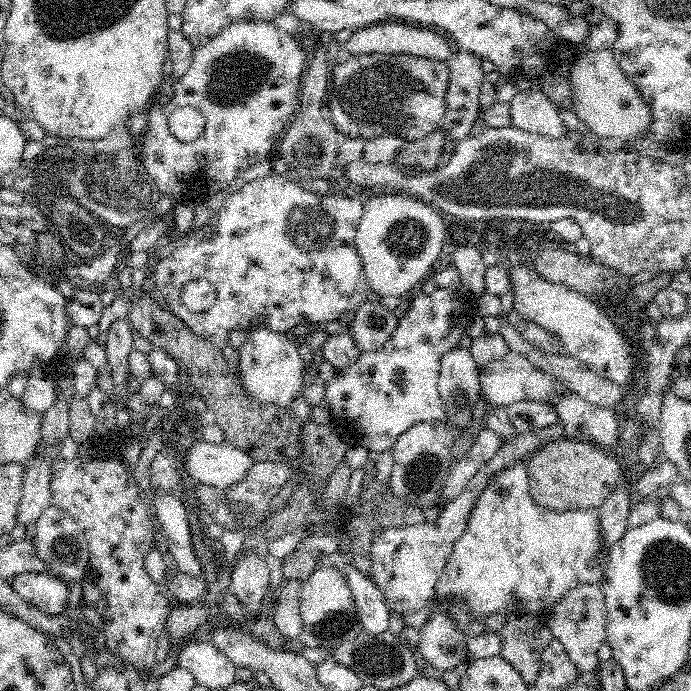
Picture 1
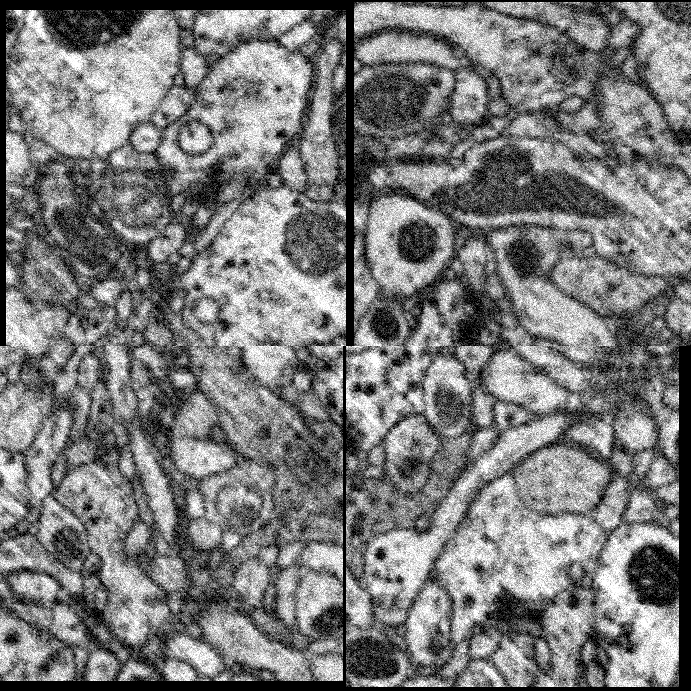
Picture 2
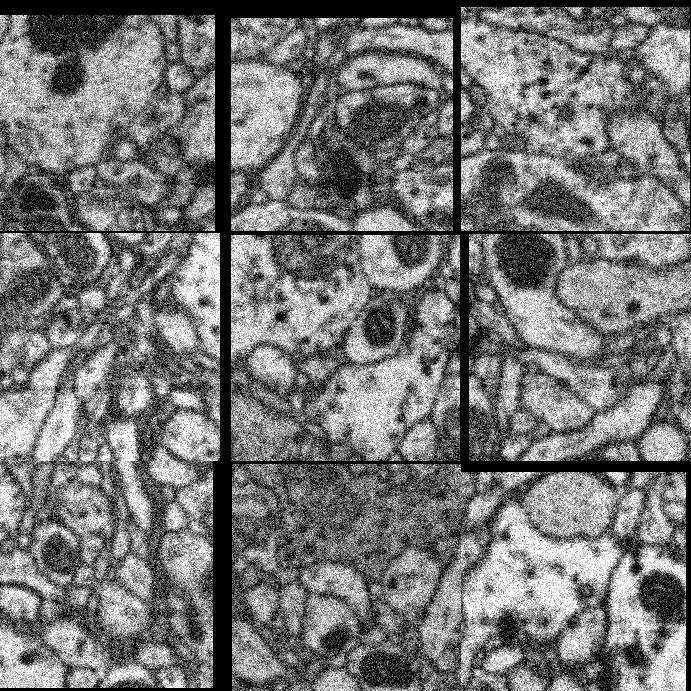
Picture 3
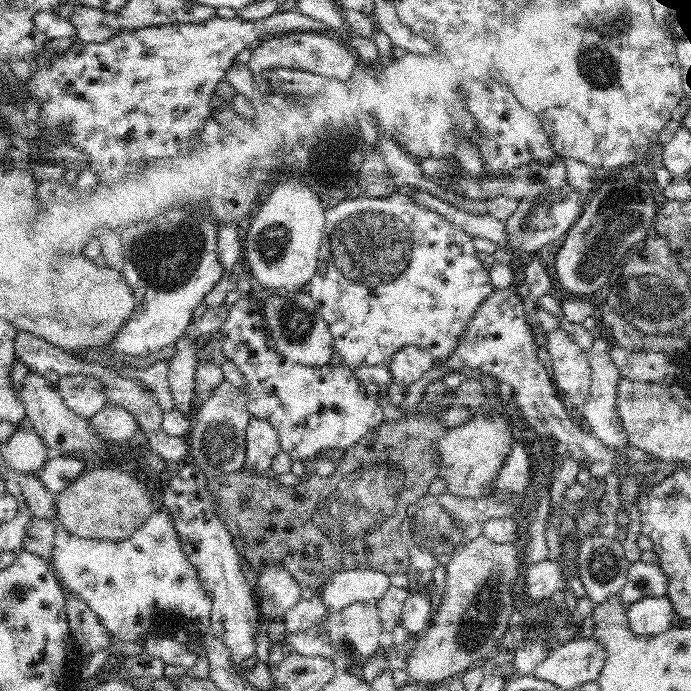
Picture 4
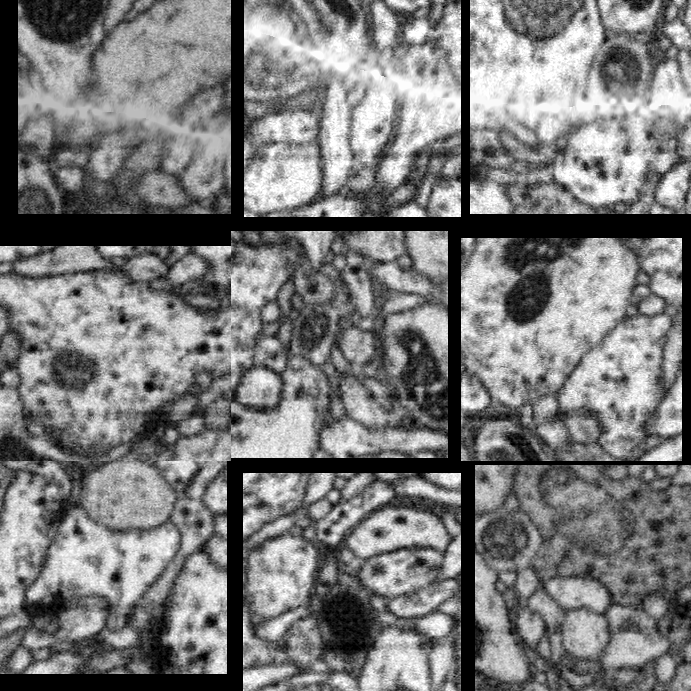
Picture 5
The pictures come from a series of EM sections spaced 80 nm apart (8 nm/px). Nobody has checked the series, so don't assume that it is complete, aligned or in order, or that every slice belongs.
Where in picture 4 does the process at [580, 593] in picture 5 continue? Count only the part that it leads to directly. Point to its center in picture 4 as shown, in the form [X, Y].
[343, 589]

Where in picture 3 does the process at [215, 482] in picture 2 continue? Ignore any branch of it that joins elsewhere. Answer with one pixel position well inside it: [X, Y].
[245, 518]

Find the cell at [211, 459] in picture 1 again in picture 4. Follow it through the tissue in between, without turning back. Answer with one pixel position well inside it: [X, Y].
[515, 476]

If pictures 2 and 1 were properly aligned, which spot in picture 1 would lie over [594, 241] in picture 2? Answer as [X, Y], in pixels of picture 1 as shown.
[586, 239]

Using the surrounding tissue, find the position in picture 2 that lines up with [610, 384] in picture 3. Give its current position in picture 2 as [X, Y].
[589, 376]

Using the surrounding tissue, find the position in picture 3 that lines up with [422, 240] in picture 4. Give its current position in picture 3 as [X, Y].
[260, 240]

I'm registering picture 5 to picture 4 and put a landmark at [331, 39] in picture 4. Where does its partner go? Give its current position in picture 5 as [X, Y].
[367, 513]

